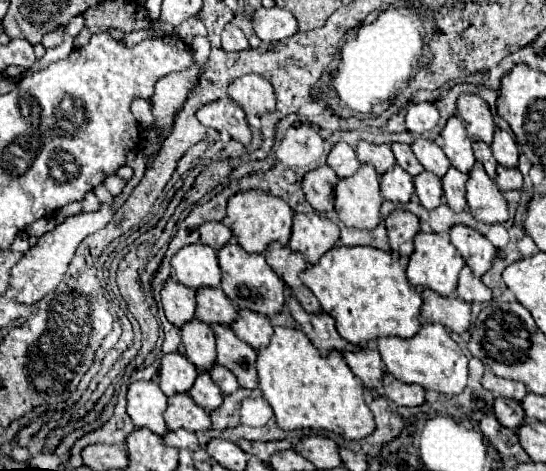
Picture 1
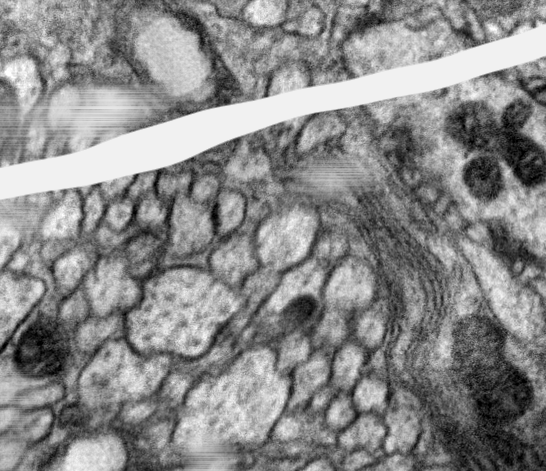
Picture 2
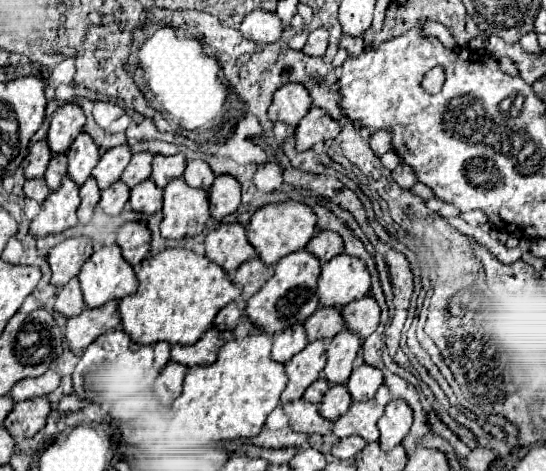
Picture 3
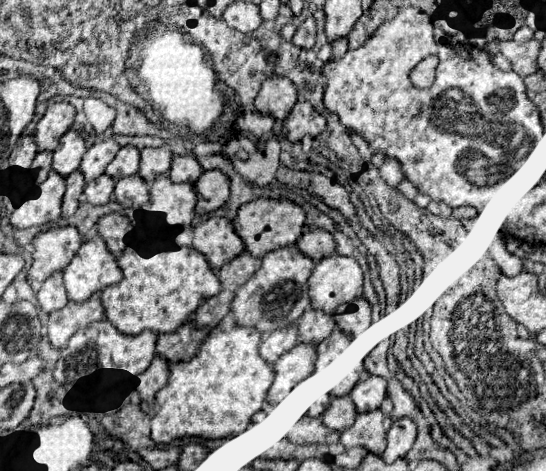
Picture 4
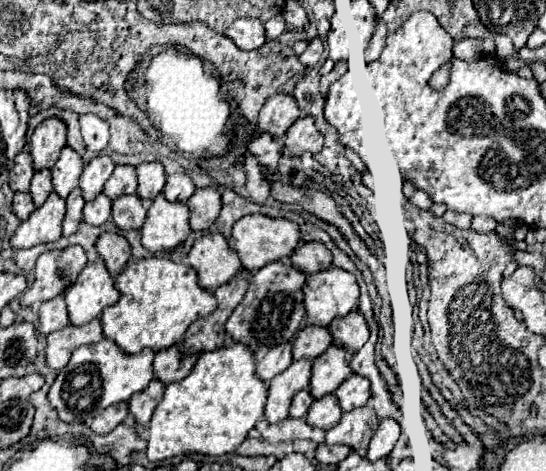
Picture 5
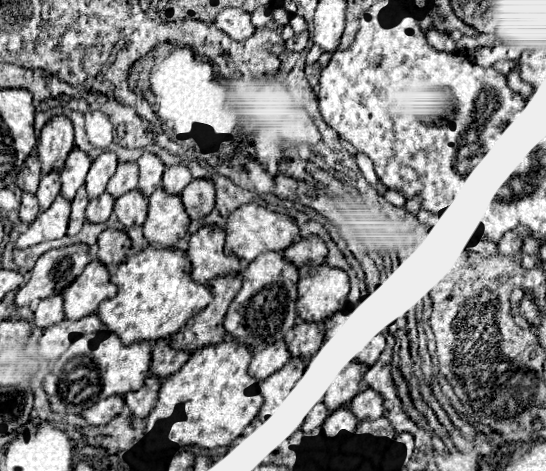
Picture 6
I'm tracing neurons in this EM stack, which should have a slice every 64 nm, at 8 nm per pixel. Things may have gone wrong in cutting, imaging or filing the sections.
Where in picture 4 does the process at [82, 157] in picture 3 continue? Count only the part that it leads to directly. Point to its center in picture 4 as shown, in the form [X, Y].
[71, 149]

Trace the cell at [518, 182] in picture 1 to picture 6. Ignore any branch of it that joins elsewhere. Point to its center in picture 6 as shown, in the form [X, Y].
[29, 211]

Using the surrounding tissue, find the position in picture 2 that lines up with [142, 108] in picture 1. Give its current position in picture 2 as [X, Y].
[405, 115]

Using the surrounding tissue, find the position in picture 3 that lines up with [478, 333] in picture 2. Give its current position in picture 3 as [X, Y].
[472, 305]

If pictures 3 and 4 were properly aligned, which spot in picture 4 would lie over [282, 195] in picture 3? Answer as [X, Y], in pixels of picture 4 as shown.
[273, 186]

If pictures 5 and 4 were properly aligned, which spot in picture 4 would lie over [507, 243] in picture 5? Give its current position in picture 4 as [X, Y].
[503, 253]

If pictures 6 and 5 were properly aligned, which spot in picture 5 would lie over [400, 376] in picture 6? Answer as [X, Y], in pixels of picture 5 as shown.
[382, 368]

